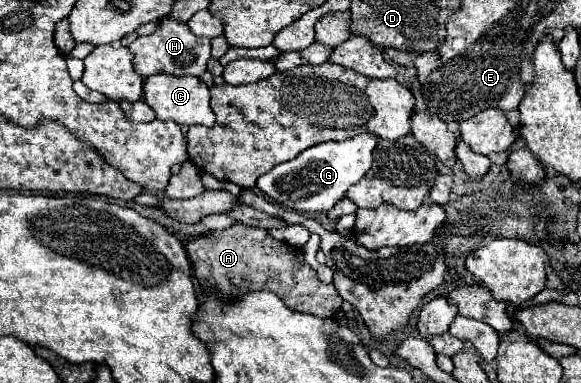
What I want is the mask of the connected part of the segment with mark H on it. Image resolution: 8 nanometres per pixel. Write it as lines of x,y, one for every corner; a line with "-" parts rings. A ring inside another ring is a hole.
171,16
163,18
153,34
139,36
129,48
135,54
135,70
143,78
149,78
159,72
173,76
201,76
207,70
207,62
211,58
211,40
195,36
185,22
179,22

